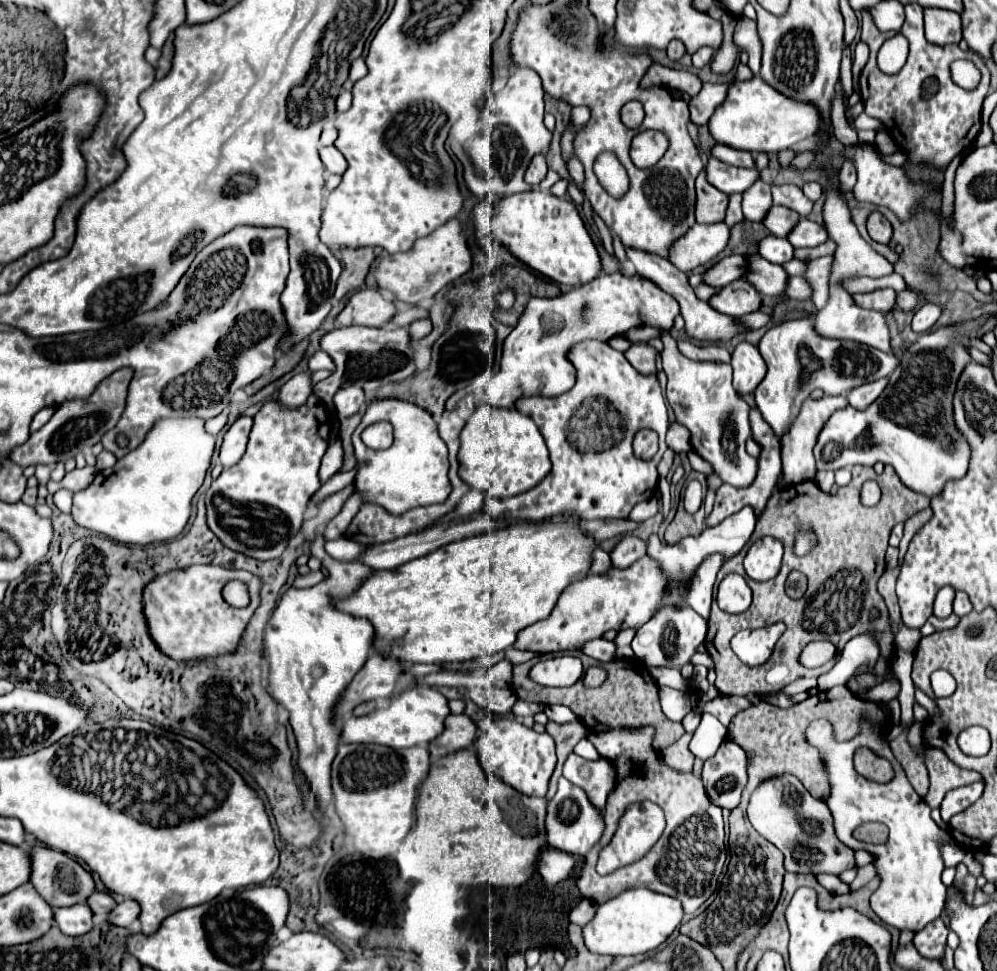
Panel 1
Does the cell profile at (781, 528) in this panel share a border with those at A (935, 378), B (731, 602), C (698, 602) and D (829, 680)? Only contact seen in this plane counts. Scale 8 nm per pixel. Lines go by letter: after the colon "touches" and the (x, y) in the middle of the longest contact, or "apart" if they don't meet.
A: touches (904, 484)
B: touches (726, 611)
C: touches (712, 590)
D: touches (864, 632)

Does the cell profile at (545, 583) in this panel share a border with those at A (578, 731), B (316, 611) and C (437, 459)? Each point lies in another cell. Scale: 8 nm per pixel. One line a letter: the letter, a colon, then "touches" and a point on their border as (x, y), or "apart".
A: apart
B: touches (354, 616)
C: apart

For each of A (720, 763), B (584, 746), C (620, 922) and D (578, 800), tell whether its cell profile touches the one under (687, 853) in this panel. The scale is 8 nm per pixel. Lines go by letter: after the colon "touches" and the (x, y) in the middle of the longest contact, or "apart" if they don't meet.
A: touches (708, 796)
B: touches (595, 748)
C: touches (652, 891)
D: touches (601, 834)

